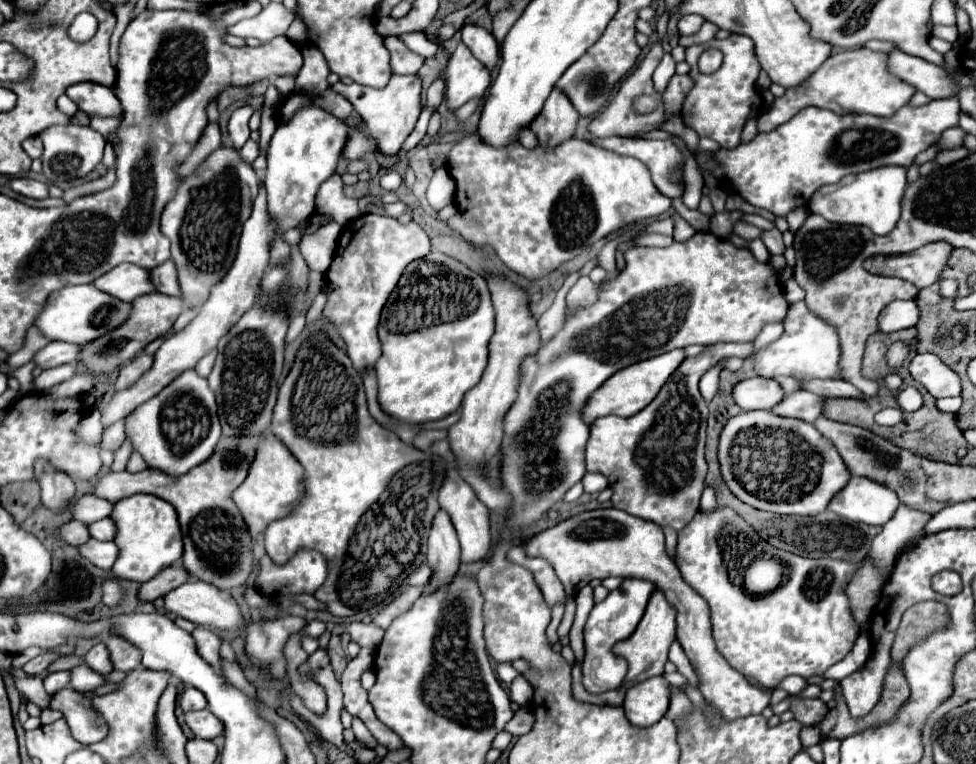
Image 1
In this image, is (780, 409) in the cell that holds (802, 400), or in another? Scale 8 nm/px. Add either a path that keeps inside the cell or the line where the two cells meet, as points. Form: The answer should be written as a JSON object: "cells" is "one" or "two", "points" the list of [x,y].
{"cells":"one","points":[[791,404]]}

